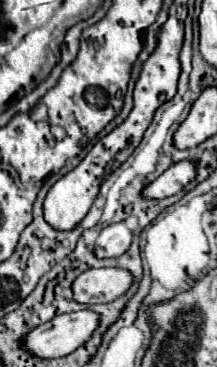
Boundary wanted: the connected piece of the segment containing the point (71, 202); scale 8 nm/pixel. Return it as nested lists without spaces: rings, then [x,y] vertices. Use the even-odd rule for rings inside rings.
[[[167,20],[160,28],[160,36],[158,36],[158,46],[156,50],[150,54],[150,58],[144,62],[142,74],[136,82],[134,88],[134,108],[130,112],[130,116],[116,126],[106,138],[100,138],[94,148],[86,154],[86,158],[66,176],[62,176],[50,190],[48,196],[44,200],[44,220],[54,228],[54,230],[74,230],[84,216],[88,214],[94,198],[98,196],[100,184],[106,178],[108,166],[116,160],[116,156],[126,156],[130,154],[142,140],[144,130],[150,126],[154,112],[168,102],[174,94],[176,94],[176,86],[180,76],[180,62],[178,62],[178,52],[182,48],[184,40],[184,25],[178,20]]]

